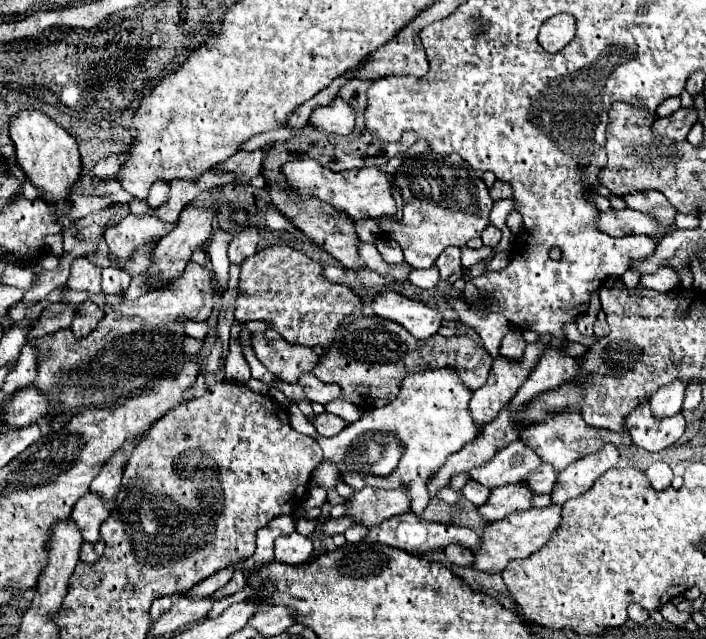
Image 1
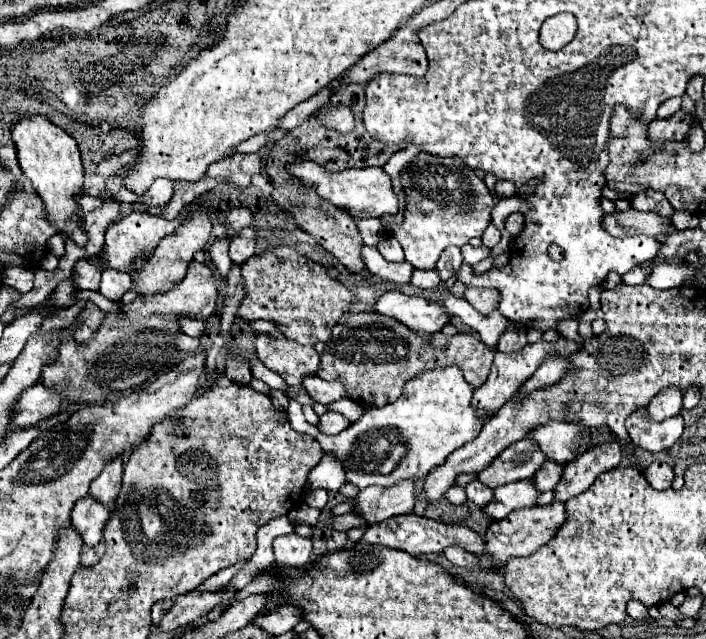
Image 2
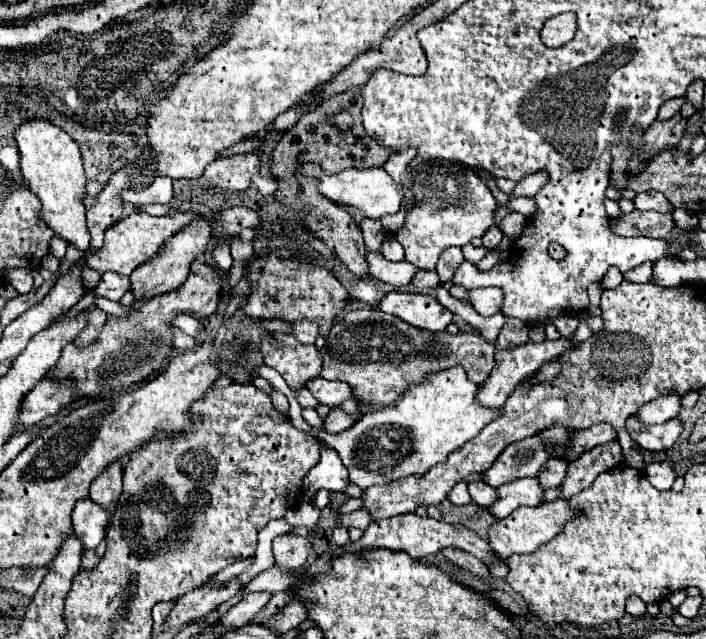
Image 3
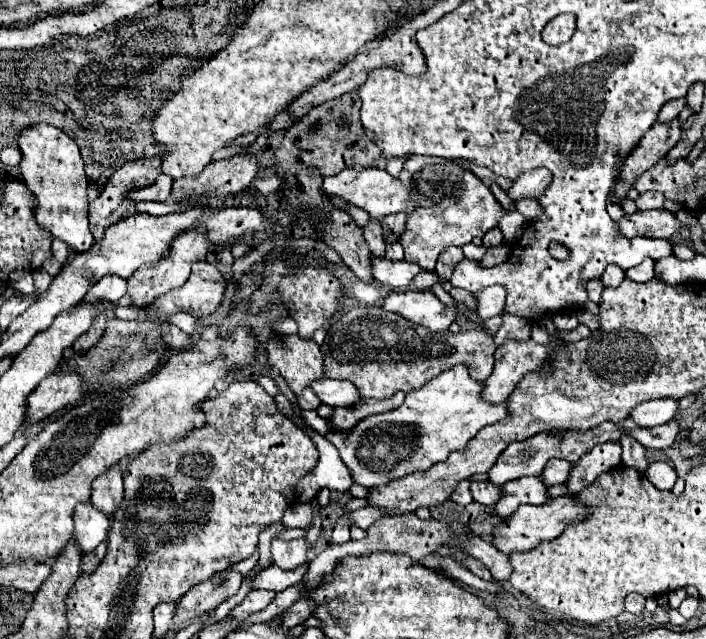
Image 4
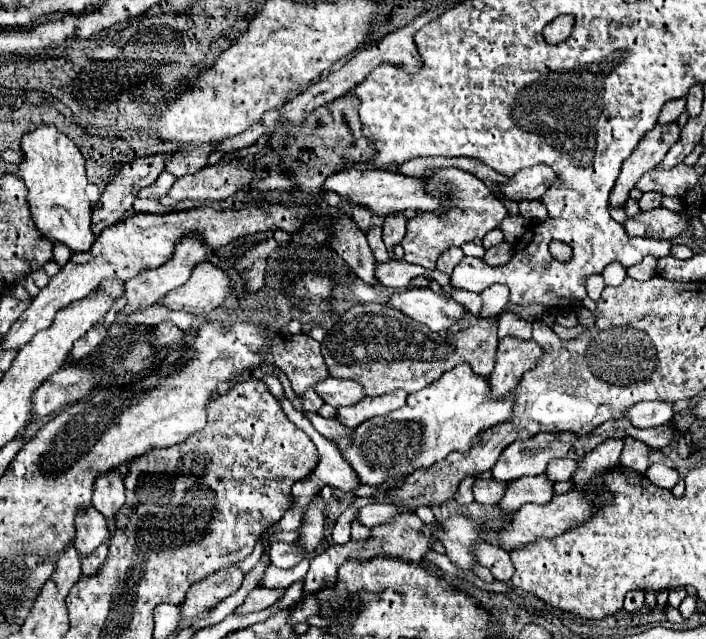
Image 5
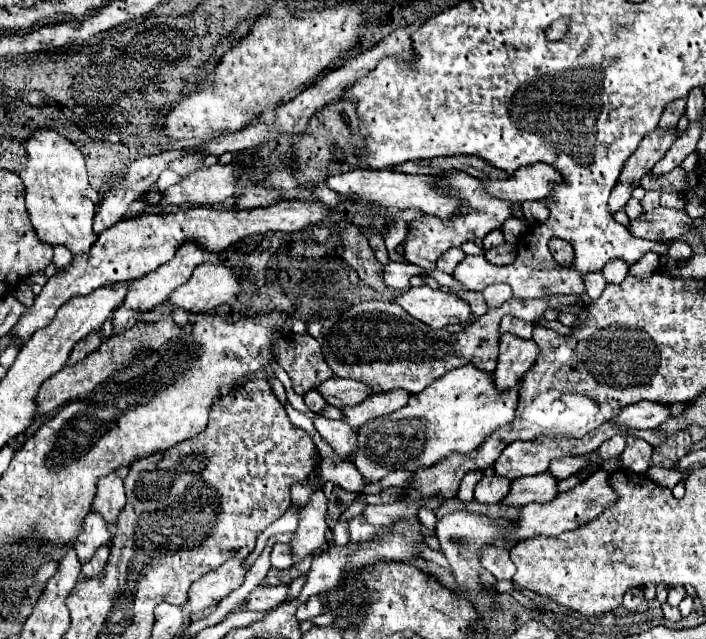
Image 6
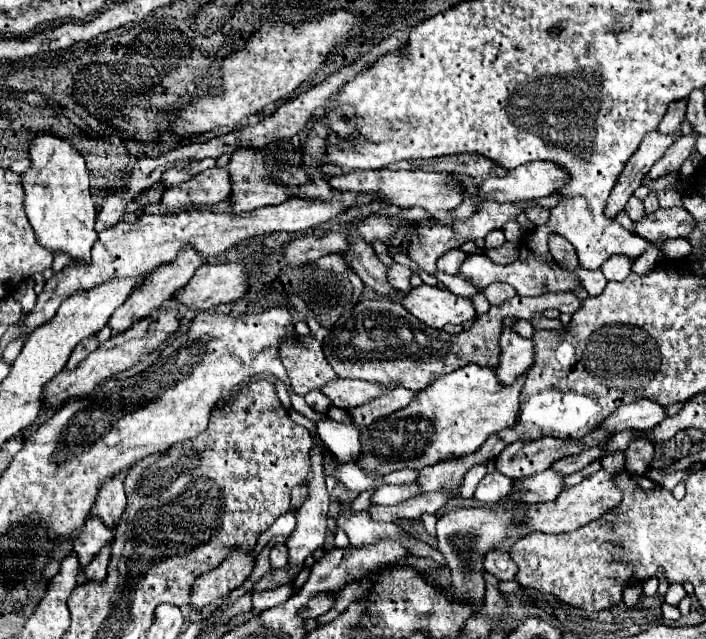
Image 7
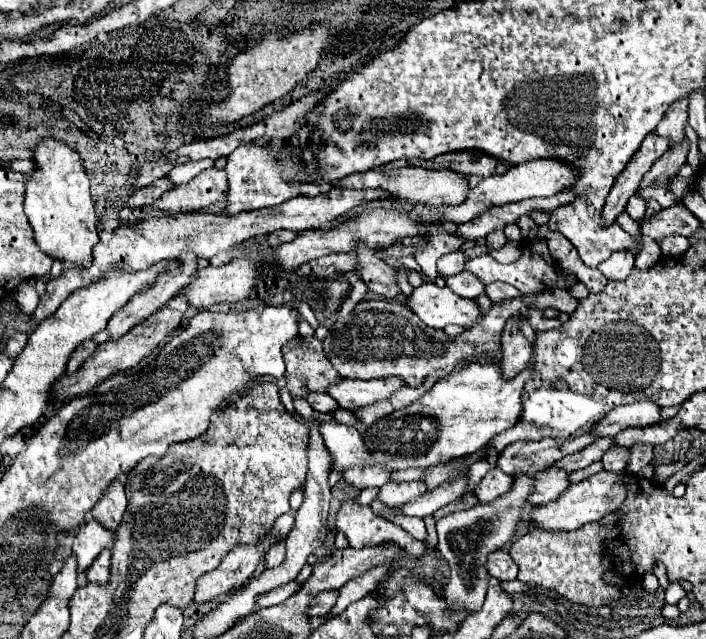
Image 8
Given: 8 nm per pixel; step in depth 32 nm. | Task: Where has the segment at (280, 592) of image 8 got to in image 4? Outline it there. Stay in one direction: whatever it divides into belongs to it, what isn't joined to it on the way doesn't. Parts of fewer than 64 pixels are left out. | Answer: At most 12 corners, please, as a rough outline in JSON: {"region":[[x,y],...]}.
{"region":[[252,590],[232,610],[236,620],[266,608],[276,598],[272,590]]}

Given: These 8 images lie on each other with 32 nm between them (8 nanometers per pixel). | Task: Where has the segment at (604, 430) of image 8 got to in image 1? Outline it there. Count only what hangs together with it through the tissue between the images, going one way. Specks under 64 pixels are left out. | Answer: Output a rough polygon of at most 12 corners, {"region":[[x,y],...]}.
{"region":[[682,382],[660,388],[650,400],[656,418],[678,414]]}

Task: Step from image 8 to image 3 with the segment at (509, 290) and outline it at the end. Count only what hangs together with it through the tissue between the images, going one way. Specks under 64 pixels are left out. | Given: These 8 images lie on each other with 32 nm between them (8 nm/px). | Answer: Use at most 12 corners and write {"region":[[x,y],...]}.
{"region":[[498,286],[468,292],[474,310],[488,318],[502,312]]}

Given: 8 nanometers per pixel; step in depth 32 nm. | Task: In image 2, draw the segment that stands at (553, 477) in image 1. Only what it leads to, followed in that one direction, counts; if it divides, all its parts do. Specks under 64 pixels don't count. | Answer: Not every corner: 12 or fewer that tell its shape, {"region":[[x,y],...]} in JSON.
{"region":[[544,462],[534,476],[540,492],[560,482],[562,464]]}

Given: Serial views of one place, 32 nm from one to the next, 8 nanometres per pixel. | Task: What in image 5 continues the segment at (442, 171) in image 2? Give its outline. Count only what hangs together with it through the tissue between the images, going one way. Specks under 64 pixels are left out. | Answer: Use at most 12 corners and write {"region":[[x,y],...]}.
{"region":[[460,168],[424,174],[452,210],[418,212],[404,260],[426,270],[484,238],[508,216],[482,180]]}

